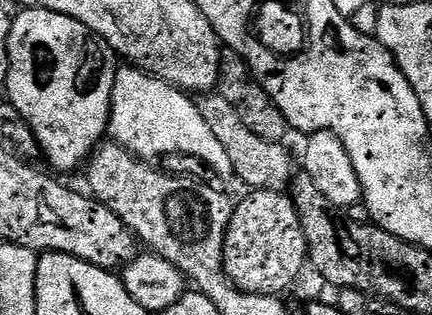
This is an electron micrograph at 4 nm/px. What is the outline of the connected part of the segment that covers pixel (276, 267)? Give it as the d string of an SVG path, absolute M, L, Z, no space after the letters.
M257 189L236 204L224 241L224 267L243 293L283 295L308 264L307 240L290 196L283 191Z

